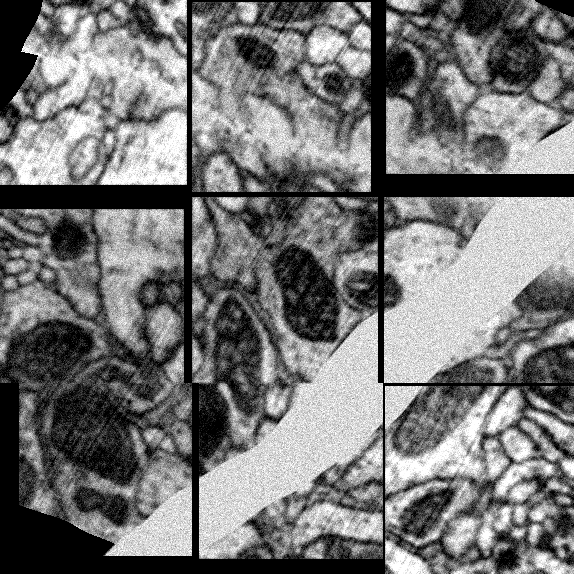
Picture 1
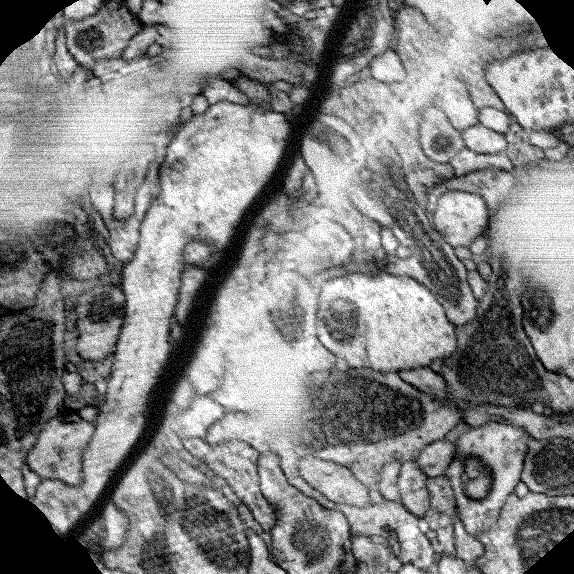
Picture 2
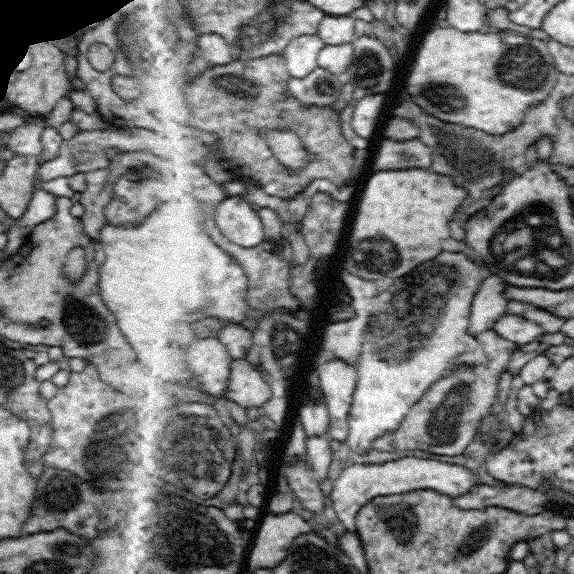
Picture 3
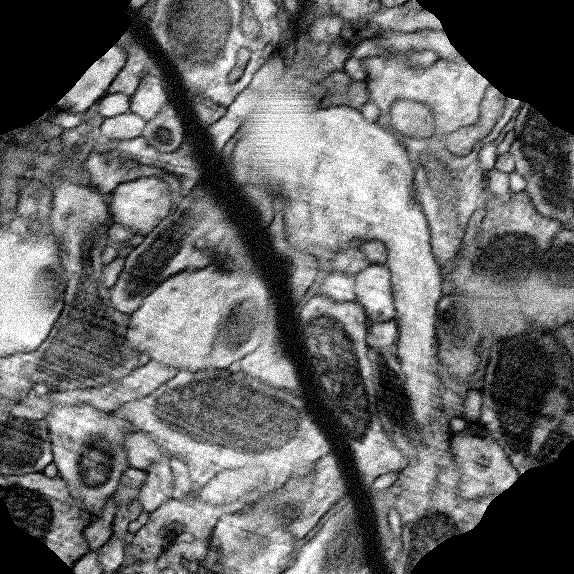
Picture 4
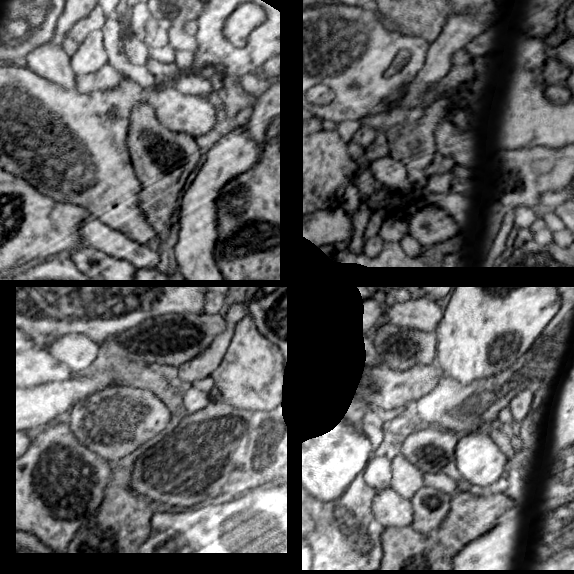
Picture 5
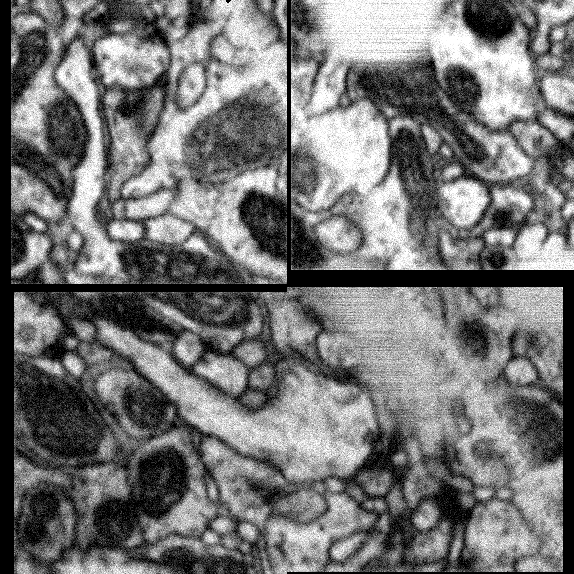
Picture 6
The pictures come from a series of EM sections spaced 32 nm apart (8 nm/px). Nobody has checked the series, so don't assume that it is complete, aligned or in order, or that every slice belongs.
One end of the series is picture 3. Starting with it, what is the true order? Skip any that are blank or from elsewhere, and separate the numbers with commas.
3, 1, 5, 6, 4, 2

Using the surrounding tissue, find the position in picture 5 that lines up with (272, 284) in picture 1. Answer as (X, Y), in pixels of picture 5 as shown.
(562, 561)

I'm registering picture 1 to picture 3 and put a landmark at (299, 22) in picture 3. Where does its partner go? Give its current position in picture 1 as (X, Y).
(334, 15)

